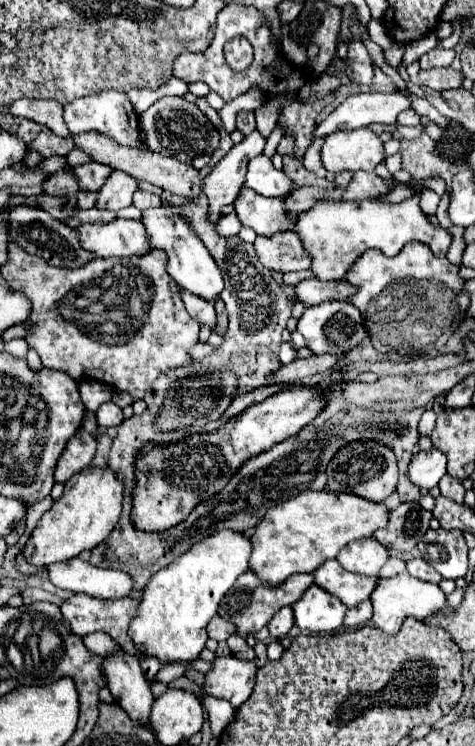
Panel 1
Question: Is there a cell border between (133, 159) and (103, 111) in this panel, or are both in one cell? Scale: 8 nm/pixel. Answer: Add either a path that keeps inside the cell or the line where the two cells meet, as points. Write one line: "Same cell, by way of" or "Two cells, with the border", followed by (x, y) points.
Two cells, with the border (70, 134), (81, 134), (91, 131), (101, 132), (124, 146), (139, 148)

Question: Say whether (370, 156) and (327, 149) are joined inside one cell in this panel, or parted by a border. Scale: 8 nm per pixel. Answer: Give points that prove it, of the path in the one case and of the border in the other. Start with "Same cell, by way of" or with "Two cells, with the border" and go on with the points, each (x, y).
Same cell, by way of (351, 145)

